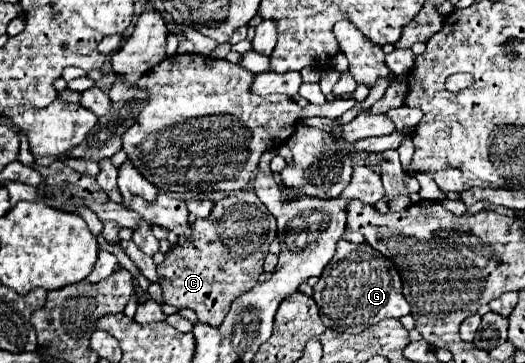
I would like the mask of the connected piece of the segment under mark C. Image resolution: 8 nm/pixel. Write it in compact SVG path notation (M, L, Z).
M243 192L219 200L209 218L197 218L195 234L189 238L179 238L179 244L165 256L165 262L159 264L159 274L165 278L161 282L165 304L175 308L191 308L203 324L219 326L231 308L231 302L251 290L263 274L263 260L269 254L269 244L277 238L277 224L273 214L259 202L255 192Z

